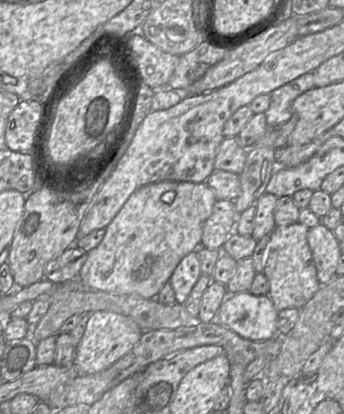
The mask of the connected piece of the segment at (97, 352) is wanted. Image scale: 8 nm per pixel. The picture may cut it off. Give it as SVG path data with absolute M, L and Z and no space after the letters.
M95 311L88 314L85 332L75 351L77 372L89 375L109 368L139 342L142 334L141 327L125 315L110 311Z

